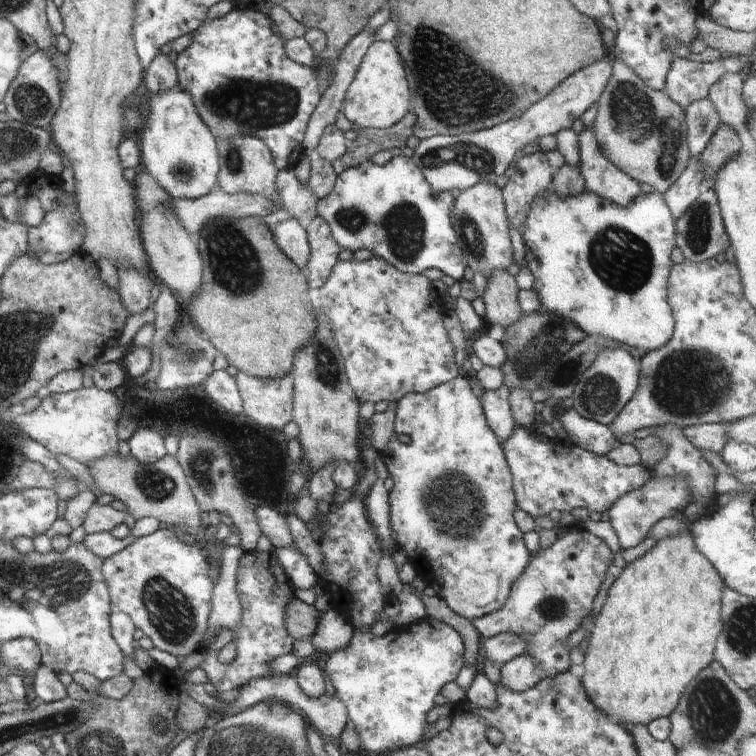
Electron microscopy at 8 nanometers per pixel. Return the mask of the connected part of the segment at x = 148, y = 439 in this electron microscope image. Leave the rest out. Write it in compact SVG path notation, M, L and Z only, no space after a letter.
M150 428L138 430L128 441L130 455L143 464L153 464L167 456L165 440Z

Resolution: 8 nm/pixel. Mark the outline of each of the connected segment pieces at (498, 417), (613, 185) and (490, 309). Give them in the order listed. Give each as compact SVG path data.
M501 385L497 390L485 391L481 400L484 419L500 444L510 438L516 428L509 408L508 396L509 389Z
M591 126L579 136L581 162L579 172L585 181L585 190L617 206L627 206L640 194L642 186L609 162L595 140Z
M497 271L490 279L482 299L486 305L484 321L500 325L504 330L513 326L523 315L516 280L507 271Z

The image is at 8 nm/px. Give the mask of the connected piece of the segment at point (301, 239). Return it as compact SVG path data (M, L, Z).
M289 219L271 225L269 228L282 253L301 270L305 268L309 256L309 243L305 232L305 224L295 219Z

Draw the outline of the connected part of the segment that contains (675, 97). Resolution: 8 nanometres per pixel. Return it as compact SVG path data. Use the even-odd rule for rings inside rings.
M723 56L714 63L678 58L672 62L665 80L664 93L685 110L692 102L709 96L710 88L724 76L738 73L747 56Z

